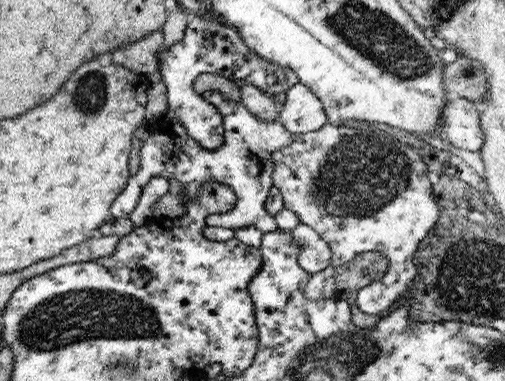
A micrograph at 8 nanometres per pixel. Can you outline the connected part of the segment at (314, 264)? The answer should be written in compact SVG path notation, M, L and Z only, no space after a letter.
M301 224L293 231L293 238L300 247L298 263L304 271L315 274L328 267L332 250L310 226Z

